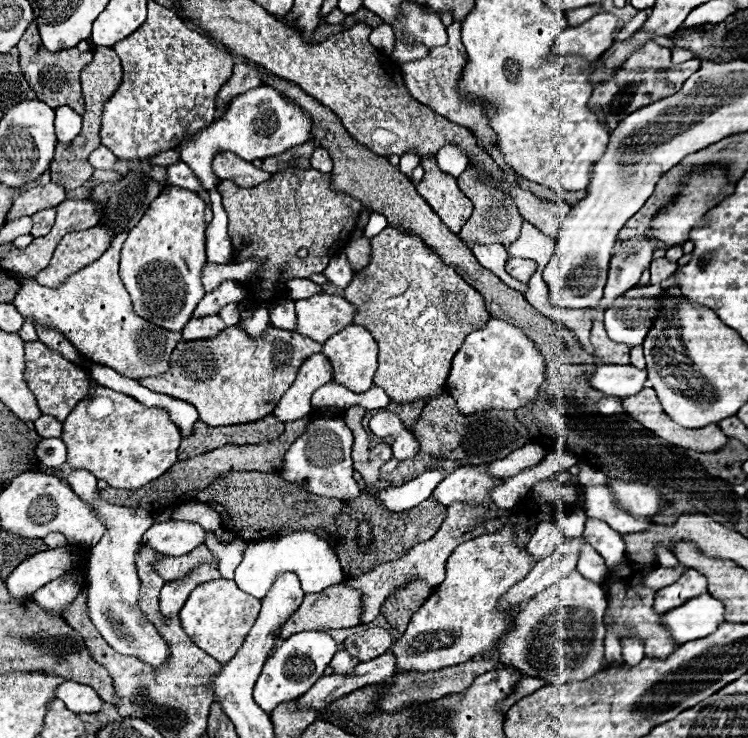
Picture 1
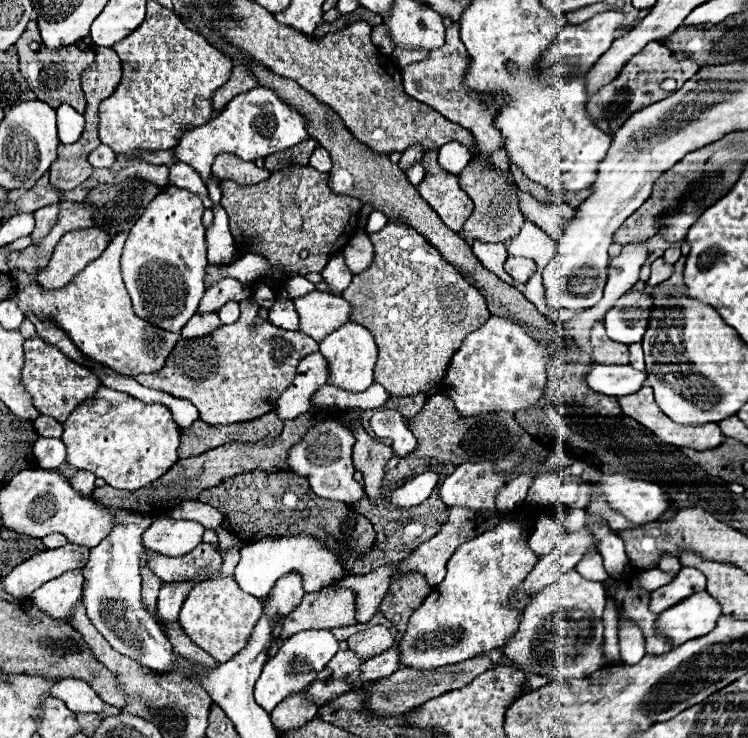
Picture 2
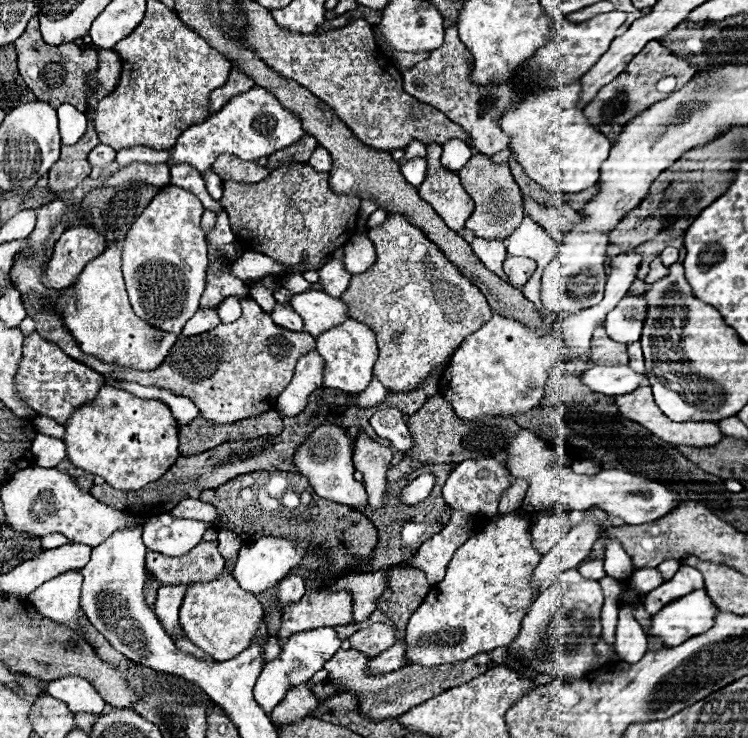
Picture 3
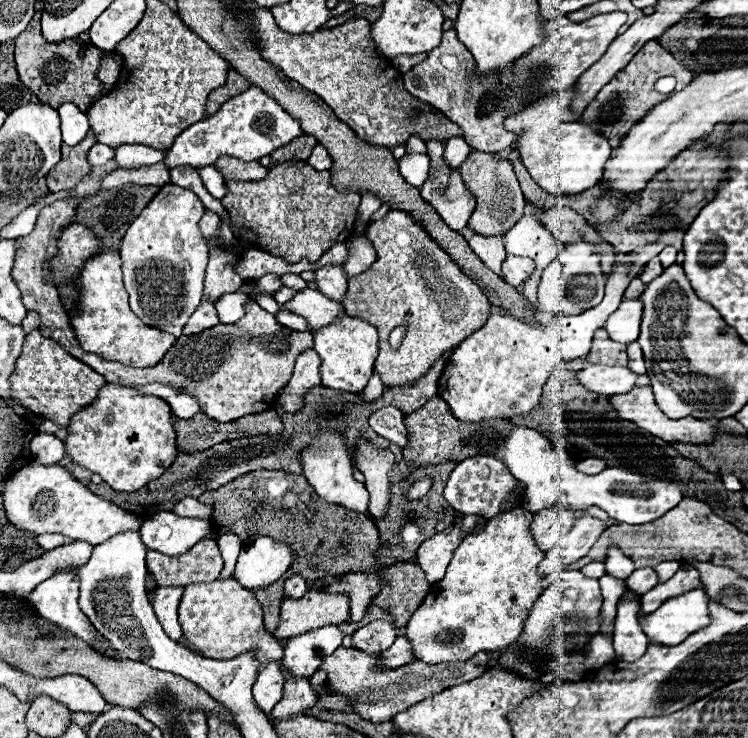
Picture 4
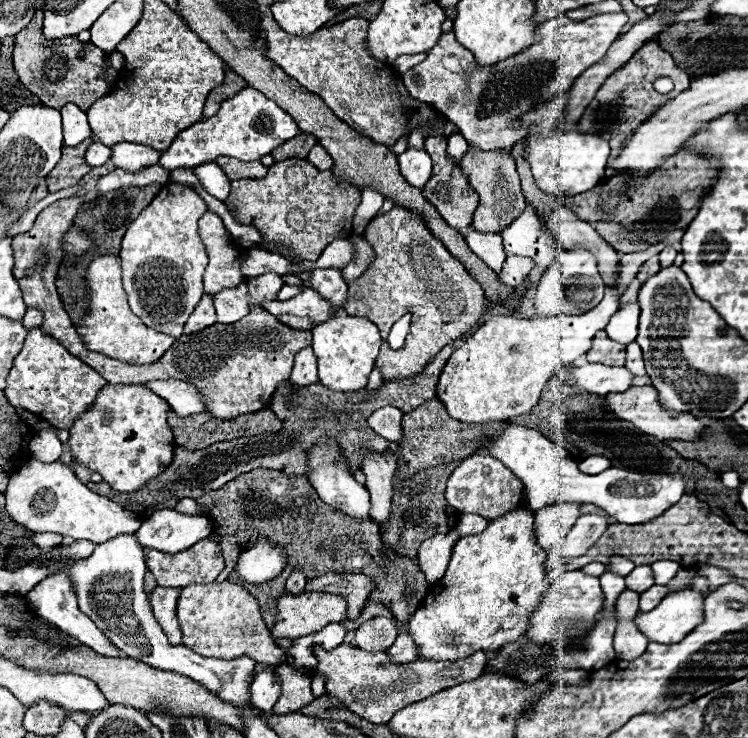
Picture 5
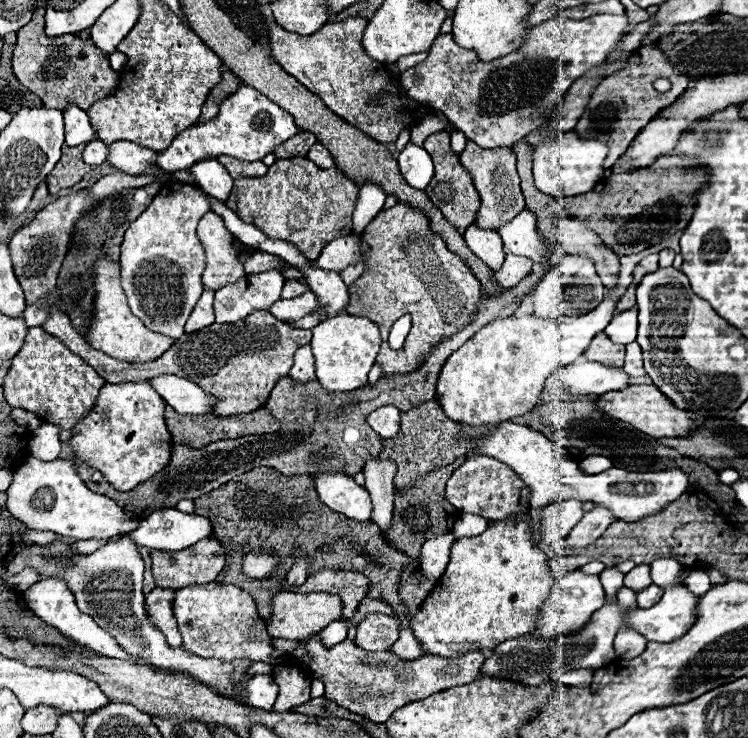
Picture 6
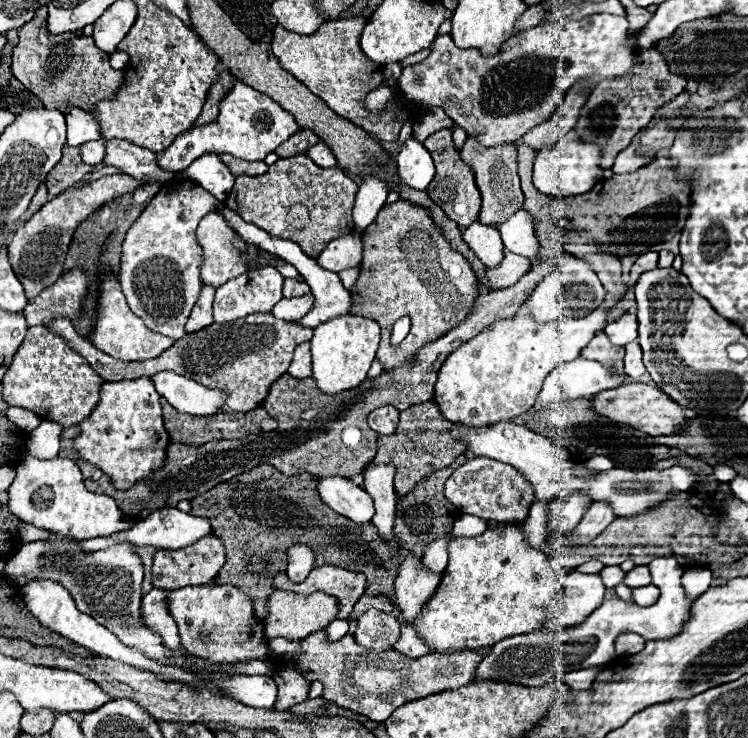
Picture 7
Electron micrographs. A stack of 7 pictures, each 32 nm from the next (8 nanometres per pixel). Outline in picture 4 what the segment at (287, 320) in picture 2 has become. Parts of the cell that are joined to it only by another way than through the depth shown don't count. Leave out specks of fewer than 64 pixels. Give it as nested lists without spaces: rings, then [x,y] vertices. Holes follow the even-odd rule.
[[[282,310],[274,316],[278,324],[290,328],[290,330],[296,330],[296,332],[304,332],[306,330],[306,320],[299,320],[299,316],[291,313],[288,310]]]

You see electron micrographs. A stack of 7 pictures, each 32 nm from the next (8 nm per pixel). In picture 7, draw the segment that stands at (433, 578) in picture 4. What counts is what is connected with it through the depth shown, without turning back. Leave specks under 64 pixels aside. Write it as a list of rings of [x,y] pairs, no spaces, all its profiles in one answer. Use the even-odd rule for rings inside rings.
[[[448,534],[448,536],[444,536],[444,538],[436,538],[436,540],[432,540],[432,542],[428,542],[428,546],[426,546],[426,550],[424,550],[424,554],[422,554],[422,564],[430,570],[430,572],[434,572],[434,574],[440,574],[444,568],[446,568],[446,564],[448,564],[448,542],[452,540],[454,536],[452,534]]]

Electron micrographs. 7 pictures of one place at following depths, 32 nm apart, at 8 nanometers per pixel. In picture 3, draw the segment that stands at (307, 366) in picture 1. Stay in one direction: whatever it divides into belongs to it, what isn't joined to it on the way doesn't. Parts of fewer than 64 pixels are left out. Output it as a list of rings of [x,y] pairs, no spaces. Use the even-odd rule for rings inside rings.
[[[318,352],[304,354],[298,364],[292,382],[276,400],[276,410],[282,418],[294,418],[304,412],[312,390],[324,386],[324,360]]]

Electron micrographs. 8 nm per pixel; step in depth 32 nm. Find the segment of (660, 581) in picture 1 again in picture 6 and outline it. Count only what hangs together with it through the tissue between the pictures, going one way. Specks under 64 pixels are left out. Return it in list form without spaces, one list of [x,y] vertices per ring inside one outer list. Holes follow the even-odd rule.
[[[639,565],[624,577],[624,586],[632,590],[642,590],[652,584],[649,565]]]

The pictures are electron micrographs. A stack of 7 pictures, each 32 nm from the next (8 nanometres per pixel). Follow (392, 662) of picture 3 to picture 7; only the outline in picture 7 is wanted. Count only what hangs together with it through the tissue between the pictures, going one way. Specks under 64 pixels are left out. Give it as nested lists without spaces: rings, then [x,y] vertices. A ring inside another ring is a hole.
[[[412,624],[402,628],[402,634],[400,634],[398,642],[392,646],[392,650],[400,652],[406,658],[420,658],[420,656],[426,656],[430,652],[428,646],[424,644],[424,640],[418,638],[418,634],[416,634]]]

